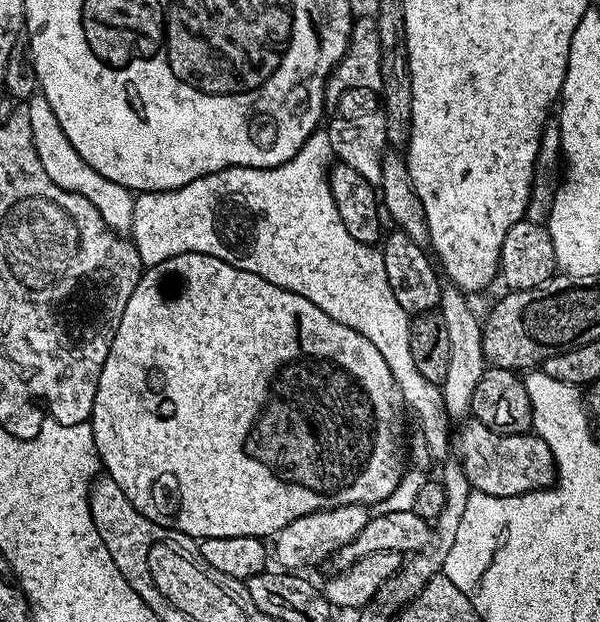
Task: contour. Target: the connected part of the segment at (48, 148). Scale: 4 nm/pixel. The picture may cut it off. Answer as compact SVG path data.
M36 93L27 102L30 107L32 142L38 151L38 159L42 163L42 168L46 170L46 175L50 175L50 179L54 179L54 183L58 183L58 187L82 195L82 199L90 199L90 203L94 203L94 207L98 207L98 213L112 229L131 230L134 203L136 202L133 190L106 179L106 175L98 175L98 171L94 171L94 167L90 167L90 163L86 163L86 159L82 159L82 155L78 155L78 151L74 151L74 143L70 143L70 139L66 139L66 131L62 131L57 116L54 115L50 103L46 102L43 94Z

